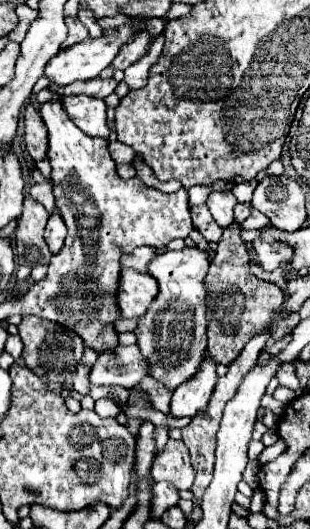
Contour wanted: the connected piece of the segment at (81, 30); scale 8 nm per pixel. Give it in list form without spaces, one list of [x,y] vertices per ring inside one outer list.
[[[67,17],[65,23],[67,23],[67,27],[69,27],[69,35],[67,35],[67,39],[63,41],[63,49],[75,45],[77,41],[83,41],[83,39],[89,35],[87,27],[79,21],[79,17]]]

